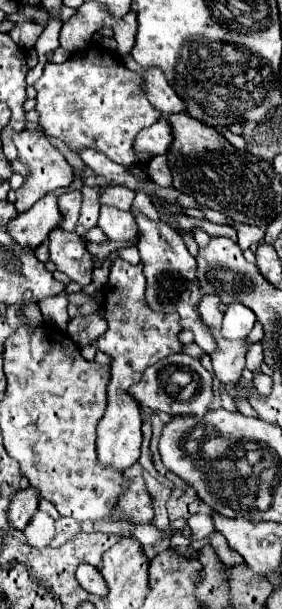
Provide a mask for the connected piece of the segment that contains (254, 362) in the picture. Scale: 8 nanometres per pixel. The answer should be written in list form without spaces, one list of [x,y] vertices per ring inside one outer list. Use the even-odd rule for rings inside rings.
[[[258,342],[246,354],[246,370],[256,372],[256,370],[260,370],[260,364],[262,364],[262,346]]]

